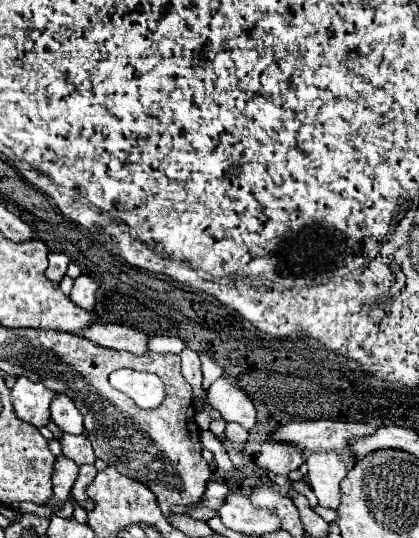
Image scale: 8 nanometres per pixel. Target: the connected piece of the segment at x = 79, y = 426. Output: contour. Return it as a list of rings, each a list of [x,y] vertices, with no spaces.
[[[57,393],[55,399],[51,401],[51,419],[59,429],[67,433],[75,433],[75,435],[83,433],[83,417],[79,409],[73,405],[73,401],[63,393]]]

